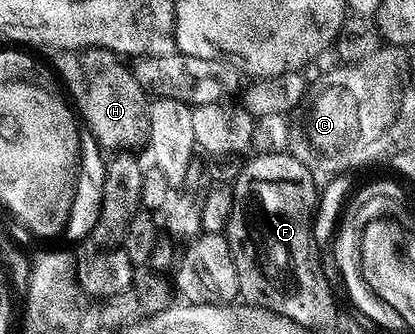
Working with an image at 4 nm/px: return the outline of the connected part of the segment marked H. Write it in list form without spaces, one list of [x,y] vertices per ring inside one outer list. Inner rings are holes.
[[[86,49],[82,53],[86,71],[85,95],[82,100],[84,106],[84,121],[88,124],[87,132],[93,135],[101,147],[108,145],[112,151],[136,151],[139,145],[147,146],[148,142],[148,107],[149,94],[138,83],[138,79],[132,74],[127,64],[123,65],[121,54],[112,53],[109,49]]]

